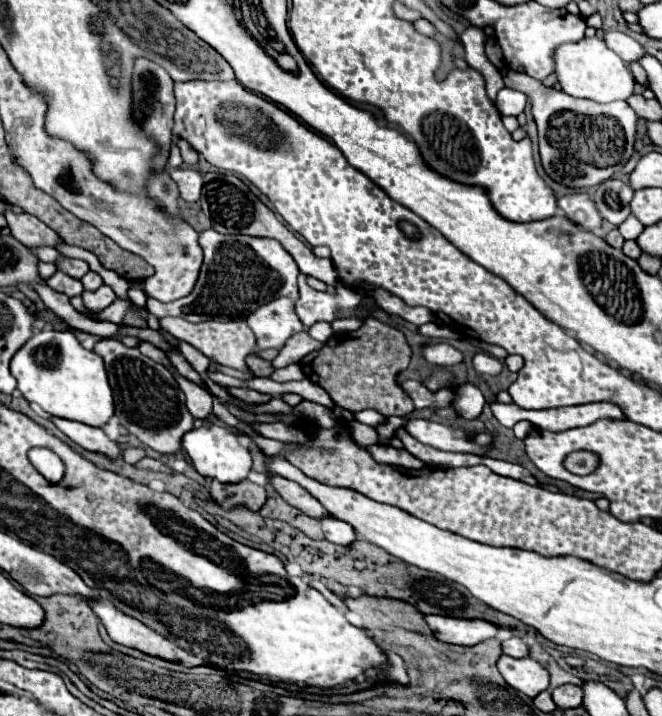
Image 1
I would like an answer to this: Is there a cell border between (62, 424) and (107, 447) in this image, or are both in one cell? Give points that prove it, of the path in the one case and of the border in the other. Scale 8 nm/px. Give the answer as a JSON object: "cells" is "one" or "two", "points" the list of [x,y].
{"cells":"one","points":[[94,445]]}

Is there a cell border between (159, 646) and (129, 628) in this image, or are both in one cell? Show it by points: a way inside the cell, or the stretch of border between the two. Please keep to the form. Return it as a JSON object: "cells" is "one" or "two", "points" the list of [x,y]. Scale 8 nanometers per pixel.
{"cells":"one","points":[[140,638]]}

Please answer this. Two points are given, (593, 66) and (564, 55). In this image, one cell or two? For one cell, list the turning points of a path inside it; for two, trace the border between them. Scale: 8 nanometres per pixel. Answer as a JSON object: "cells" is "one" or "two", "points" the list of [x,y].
{"cells":"one","points":[[579,54]]}

